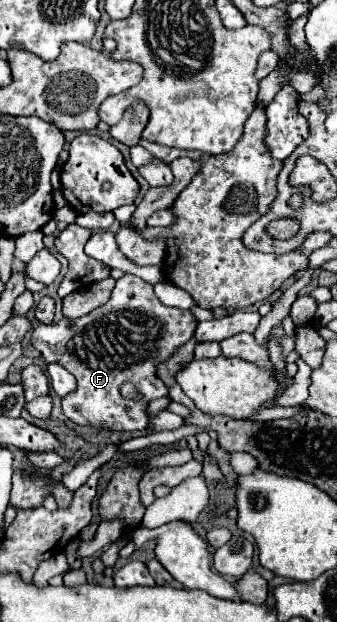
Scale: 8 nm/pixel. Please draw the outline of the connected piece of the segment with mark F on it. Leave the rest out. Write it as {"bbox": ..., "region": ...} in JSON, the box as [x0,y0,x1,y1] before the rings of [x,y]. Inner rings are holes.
{"bbox":[32,274,198,432],"region":[[[124,274],[120,280],[116,280],[110,300],[104,306],[96,308],[94,312],[76,320],[62,318],[58,324],[36,326],[32,330],[32,346],[44,356],[46,362],[58,362],[78,380],[76,392],[72,392],[66,400],[62,400],[62,412],[68,420],[80,426],[92,426],[92,428],[102,428],[112,432],[132,432],[132,430],[146,430],[148,420],[144,410],[148,402],[168,394],[168,388],[164,386],[162,380],[158,380],[154,372],[154,364],[166,360],[170,354],[176,352],[180,344],[190,340],[196,324],[198,322],[190,310],[164,306],[156,298],[152,284],[144,282],[134,274]],[[124,382],[134,384],[138,392],[142,392],[142,400],[124,400],[120,396],[120,386]]]}

